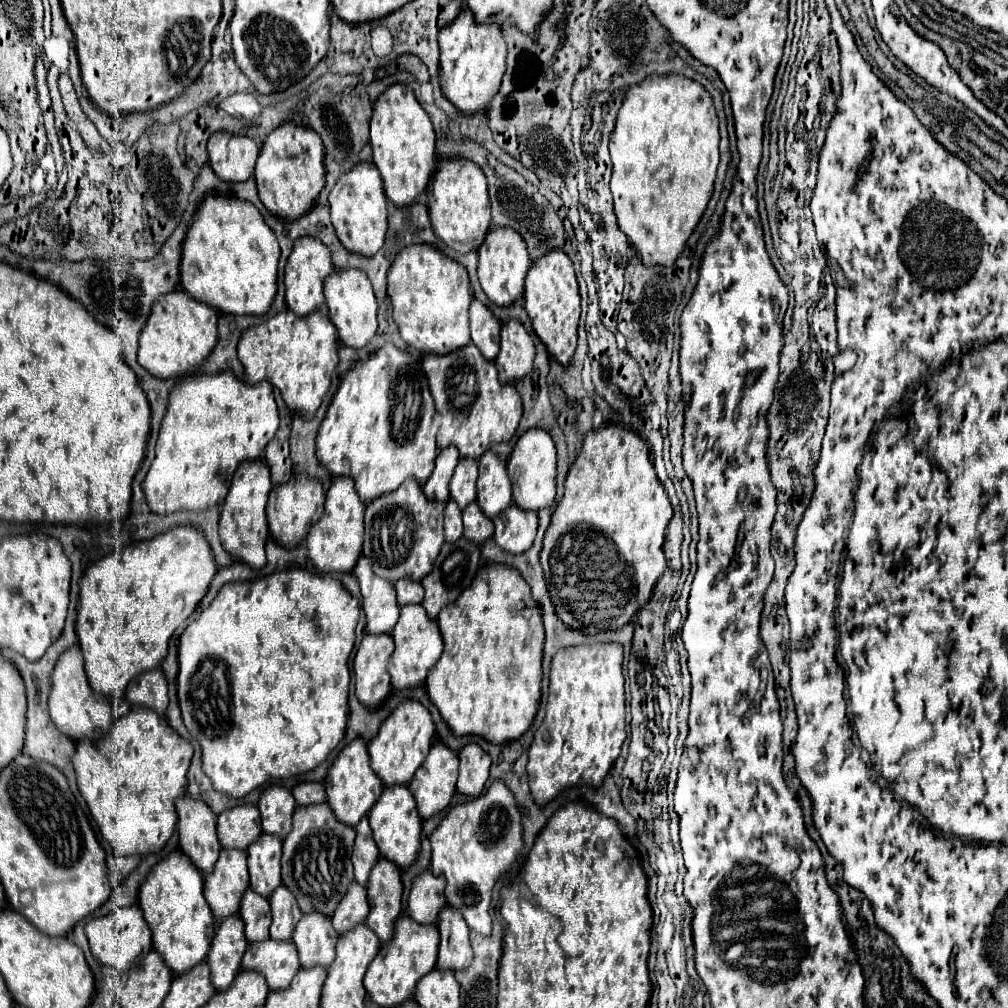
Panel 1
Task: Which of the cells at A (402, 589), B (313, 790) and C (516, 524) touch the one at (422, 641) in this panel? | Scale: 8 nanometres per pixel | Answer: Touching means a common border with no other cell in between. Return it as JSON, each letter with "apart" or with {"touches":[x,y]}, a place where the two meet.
{"A":{"touches":[410,604]},"B":"apart","C":"apart"}

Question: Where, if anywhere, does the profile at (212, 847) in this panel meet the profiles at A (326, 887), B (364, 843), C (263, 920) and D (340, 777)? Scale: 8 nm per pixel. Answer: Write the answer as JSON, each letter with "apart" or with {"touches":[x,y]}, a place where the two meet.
{"A":"apart","B":"apart","C":"apart","D":"apart"}

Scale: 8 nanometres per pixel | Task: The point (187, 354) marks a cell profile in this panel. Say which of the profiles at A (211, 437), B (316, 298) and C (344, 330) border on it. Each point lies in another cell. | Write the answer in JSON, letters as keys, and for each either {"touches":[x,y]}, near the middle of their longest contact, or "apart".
{"A":{"touches":[186,376]},"B":"apart","C":"apart"}

